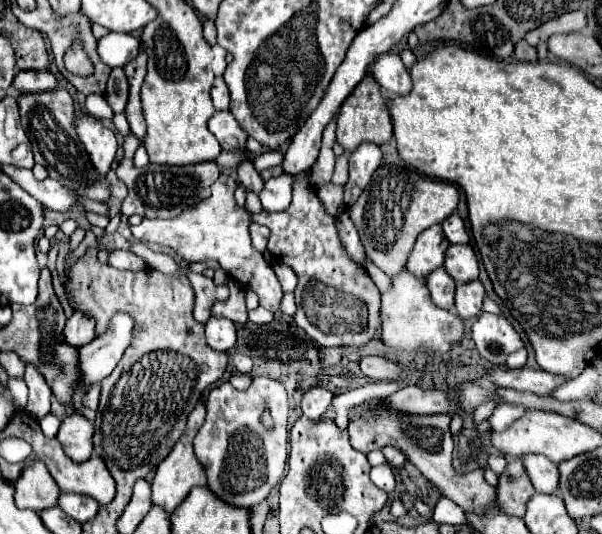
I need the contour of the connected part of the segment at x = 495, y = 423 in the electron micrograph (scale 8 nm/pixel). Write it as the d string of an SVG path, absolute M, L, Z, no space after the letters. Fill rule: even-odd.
M499 405L487 421L489 421L489 425L491 425L491 431L503 431L503 429L507 429L515 419L519 419L523 413L525 413L525 407Z

